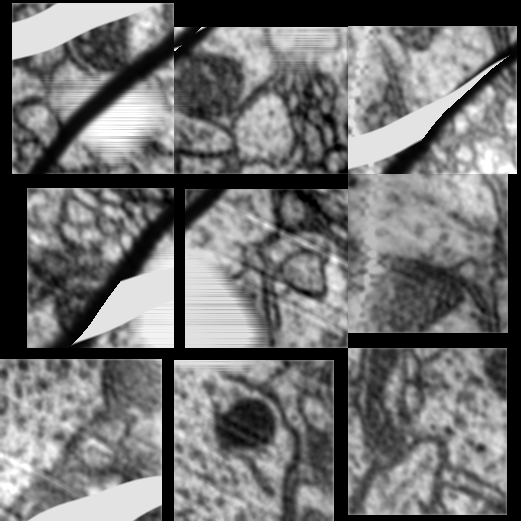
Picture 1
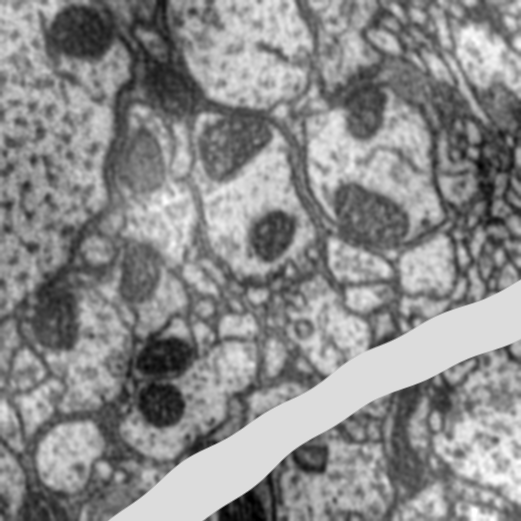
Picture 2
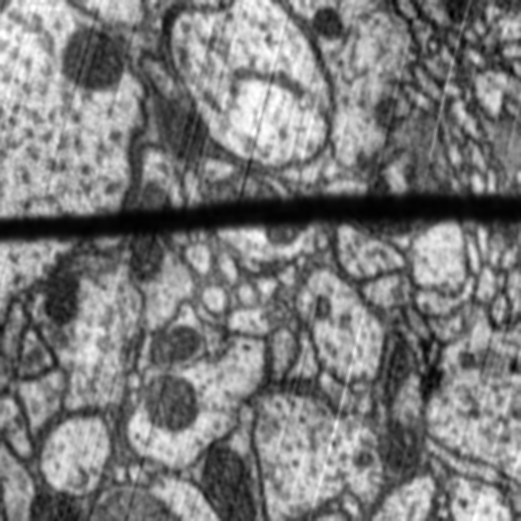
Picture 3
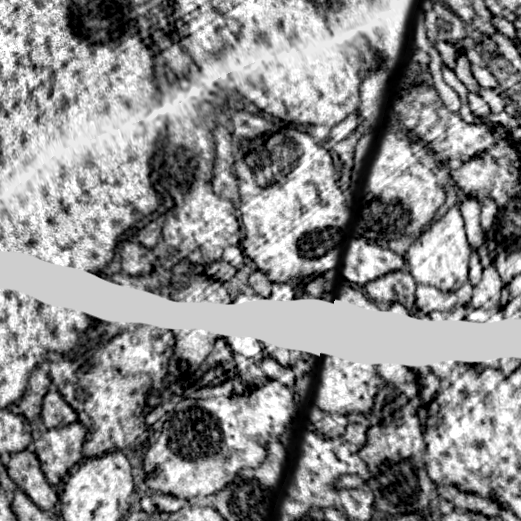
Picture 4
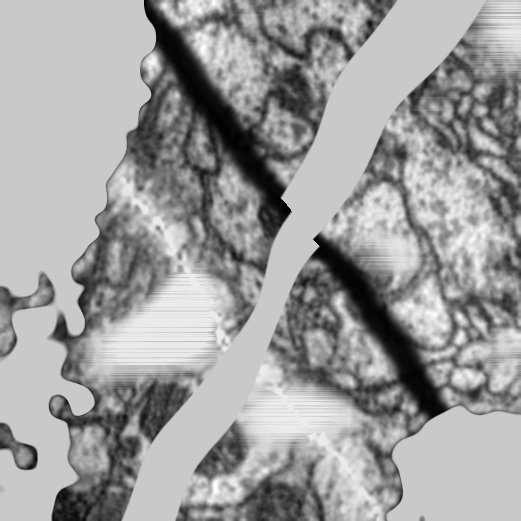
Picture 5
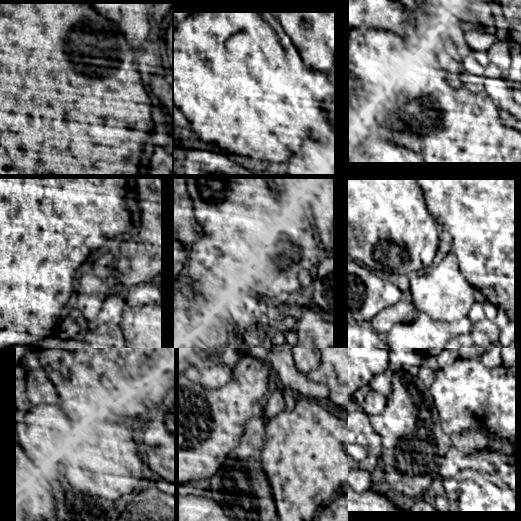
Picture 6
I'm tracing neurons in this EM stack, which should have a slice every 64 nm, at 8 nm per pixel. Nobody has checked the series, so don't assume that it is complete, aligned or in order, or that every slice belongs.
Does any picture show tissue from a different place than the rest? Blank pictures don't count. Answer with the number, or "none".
none

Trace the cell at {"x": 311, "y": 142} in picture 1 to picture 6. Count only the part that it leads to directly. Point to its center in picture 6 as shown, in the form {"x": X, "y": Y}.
{"x": 486, "y": 333}

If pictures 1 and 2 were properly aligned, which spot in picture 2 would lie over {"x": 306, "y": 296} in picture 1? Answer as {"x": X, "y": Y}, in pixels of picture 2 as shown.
{"x": 310, "y": 484}

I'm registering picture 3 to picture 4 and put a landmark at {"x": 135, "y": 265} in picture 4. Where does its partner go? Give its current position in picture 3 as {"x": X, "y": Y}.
{"x": 105, "y": 245}

